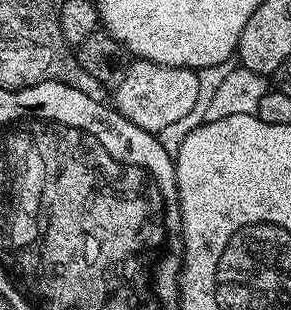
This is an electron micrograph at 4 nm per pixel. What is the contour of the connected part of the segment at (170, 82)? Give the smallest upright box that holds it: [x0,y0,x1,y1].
[112,59,199,133]

